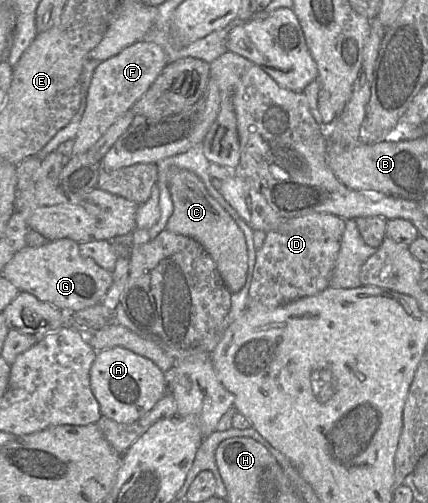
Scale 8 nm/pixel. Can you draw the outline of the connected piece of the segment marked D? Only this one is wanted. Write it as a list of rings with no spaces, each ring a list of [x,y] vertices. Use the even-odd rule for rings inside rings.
[[[315,213],[285,220],[277,231],[266,232],[264,243],[255,254],[246,308],[269,310],[328,288],[344,229],[343,218]]]

